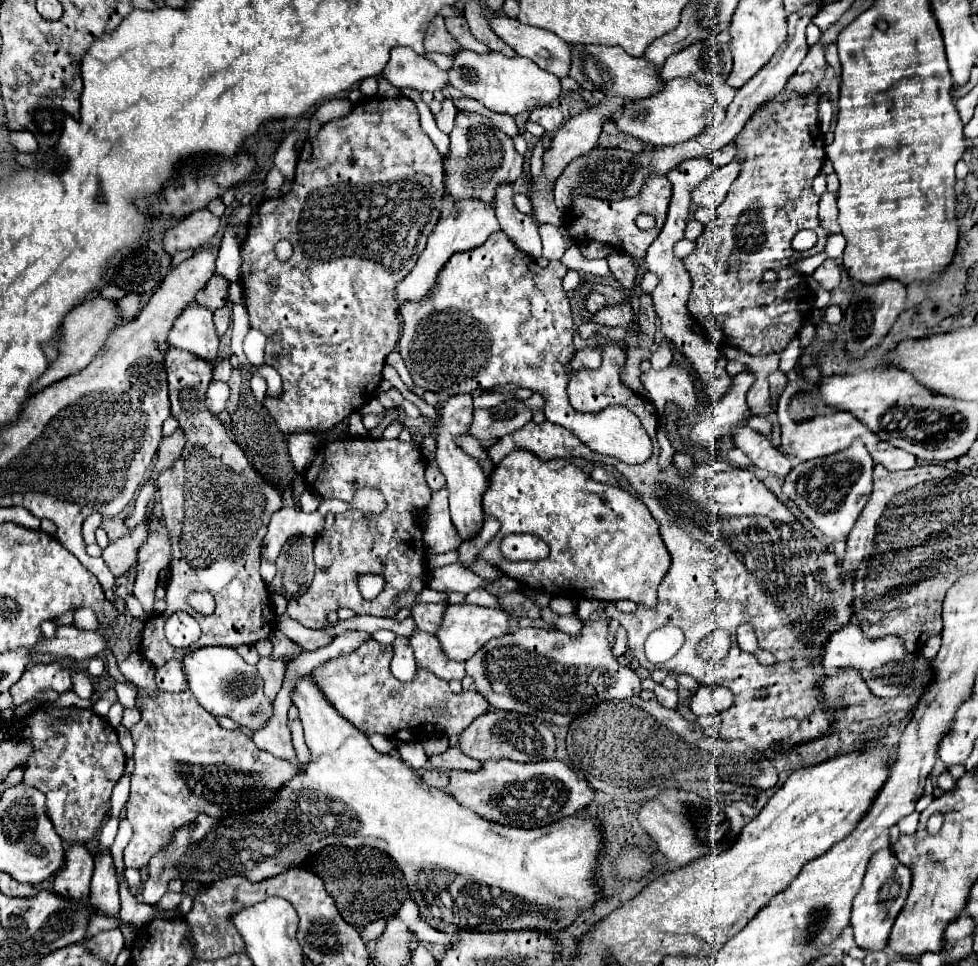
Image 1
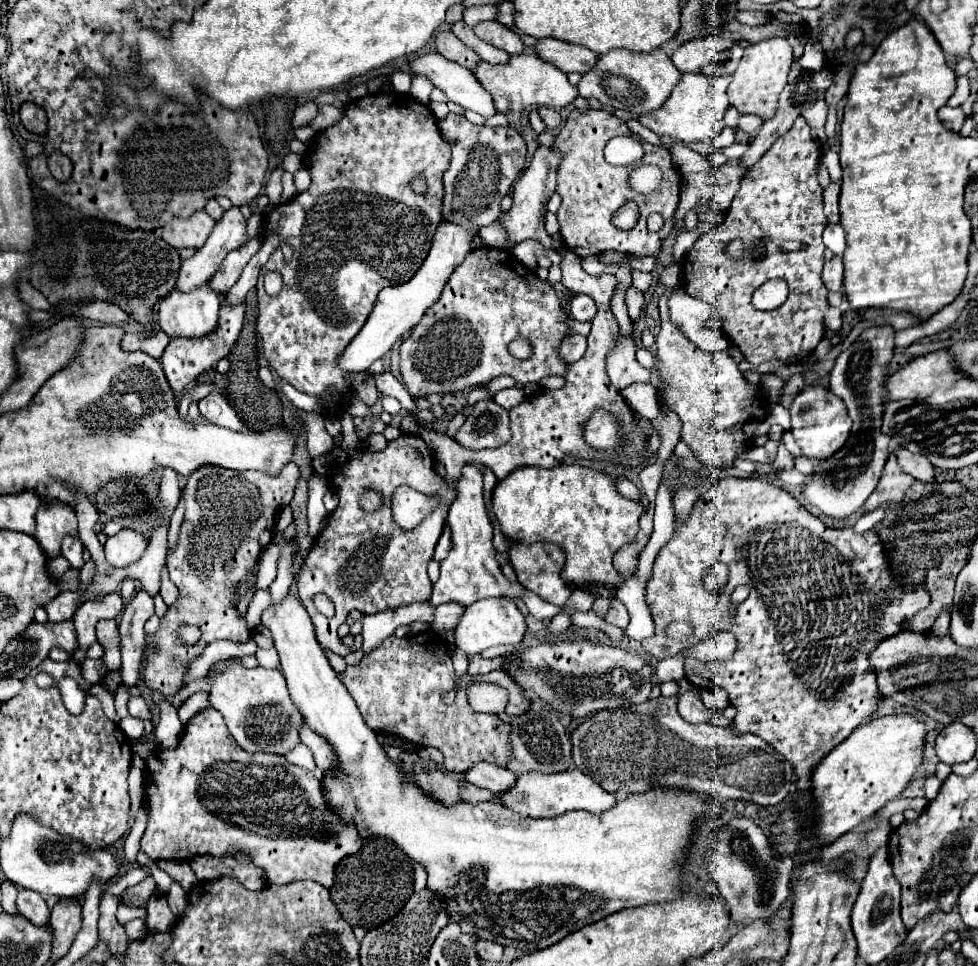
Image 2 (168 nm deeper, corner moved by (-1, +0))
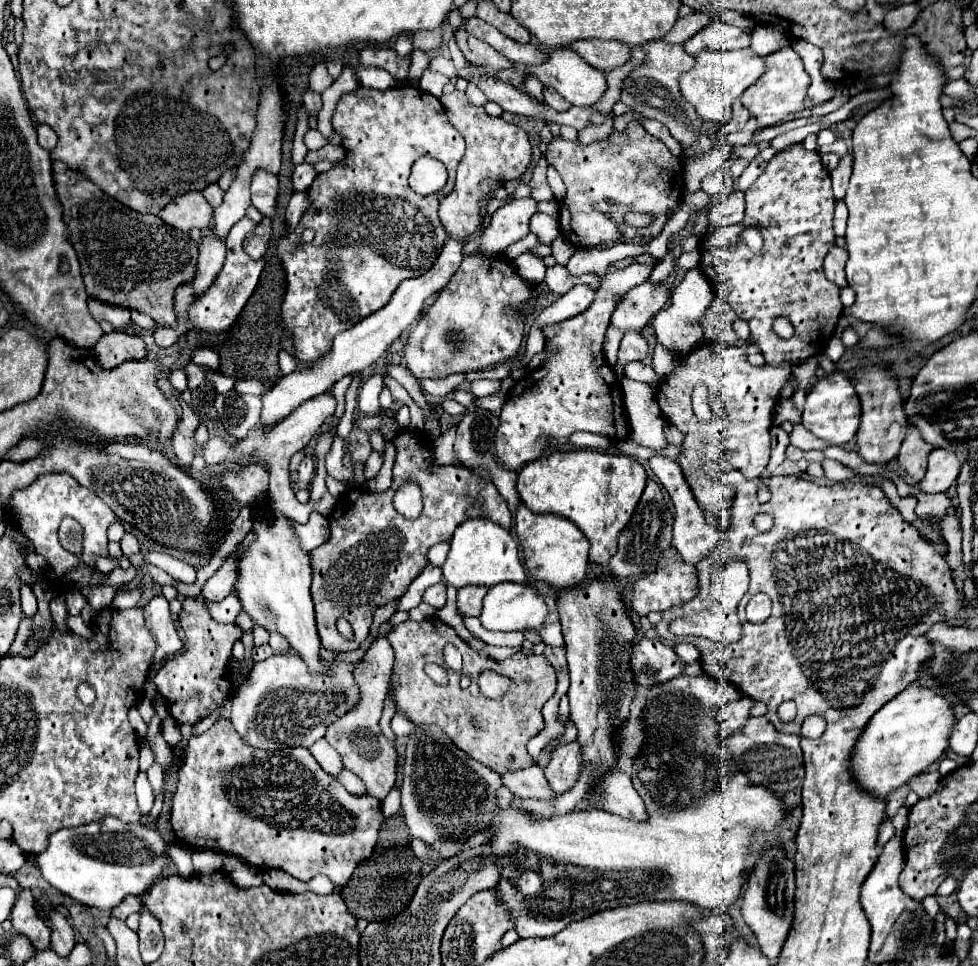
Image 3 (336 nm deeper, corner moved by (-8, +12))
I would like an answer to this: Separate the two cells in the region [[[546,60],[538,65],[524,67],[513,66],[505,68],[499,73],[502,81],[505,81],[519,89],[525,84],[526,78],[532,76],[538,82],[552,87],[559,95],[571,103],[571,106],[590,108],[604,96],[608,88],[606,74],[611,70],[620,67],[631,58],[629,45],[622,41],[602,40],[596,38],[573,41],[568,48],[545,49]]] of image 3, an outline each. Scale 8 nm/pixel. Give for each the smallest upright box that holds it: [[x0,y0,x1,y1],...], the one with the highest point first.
[[568,38,631,73],[499,48,608,108]]

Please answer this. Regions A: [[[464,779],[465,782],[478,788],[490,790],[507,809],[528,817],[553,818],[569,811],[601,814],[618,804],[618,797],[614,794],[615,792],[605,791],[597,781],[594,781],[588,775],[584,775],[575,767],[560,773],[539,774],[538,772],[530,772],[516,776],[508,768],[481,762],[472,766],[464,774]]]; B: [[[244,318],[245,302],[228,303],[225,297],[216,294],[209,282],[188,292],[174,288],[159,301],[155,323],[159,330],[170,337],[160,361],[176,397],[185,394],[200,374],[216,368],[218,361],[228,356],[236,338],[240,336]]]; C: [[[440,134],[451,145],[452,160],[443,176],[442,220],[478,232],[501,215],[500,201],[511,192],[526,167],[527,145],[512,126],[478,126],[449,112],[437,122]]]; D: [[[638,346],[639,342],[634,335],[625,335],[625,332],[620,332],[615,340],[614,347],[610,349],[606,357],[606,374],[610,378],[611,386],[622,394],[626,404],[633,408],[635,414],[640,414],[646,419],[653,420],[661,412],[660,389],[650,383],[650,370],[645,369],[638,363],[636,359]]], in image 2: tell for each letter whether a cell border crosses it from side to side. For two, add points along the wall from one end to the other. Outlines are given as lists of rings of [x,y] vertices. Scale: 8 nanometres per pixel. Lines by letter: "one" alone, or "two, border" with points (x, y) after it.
A: two, border (518, 776), (513, 787), (497, 797)
B: two, border (222, 297), (217, 313), (217, 321), (212, 330), (201, 336), (170, 338)
C: one
D: two, border (649, 382), (632, 382), (619, 391)

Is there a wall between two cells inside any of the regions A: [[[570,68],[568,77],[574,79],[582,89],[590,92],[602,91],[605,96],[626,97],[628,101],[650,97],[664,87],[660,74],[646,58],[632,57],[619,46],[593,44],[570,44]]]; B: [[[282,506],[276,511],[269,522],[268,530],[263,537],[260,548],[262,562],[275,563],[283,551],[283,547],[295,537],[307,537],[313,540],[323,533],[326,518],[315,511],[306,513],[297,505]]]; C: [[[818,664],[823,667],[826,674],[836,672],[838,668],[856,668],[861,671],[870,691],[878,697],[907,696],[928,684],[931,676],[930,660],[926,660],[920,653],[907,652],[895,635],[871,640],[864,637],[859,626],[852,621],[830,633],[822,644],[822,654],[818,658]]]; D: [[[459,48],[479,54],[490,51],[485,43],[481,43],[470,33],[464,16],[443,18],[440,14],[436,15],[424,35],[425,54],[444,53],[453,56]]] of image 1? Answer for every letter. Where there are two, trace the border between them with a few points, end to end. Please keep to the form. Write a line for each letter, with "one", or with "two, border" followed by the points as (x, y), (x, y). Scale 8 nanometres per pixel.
A: one
B: one
C: one
D: two, border (444, 18), (443, 23), (446, 30), (461, 47)

